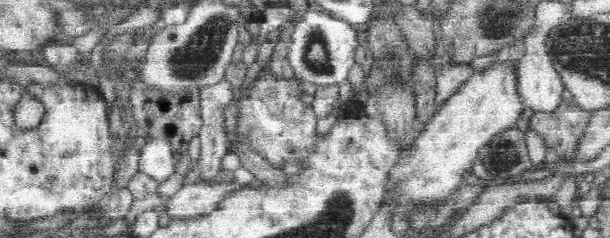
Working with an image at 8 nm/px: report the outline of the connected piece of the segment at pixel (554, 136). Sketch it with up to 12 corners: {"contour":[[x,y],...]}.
{"contour":[[567,96],[554,111],[534,112],[529,129],[566,163],[591,114]]}

